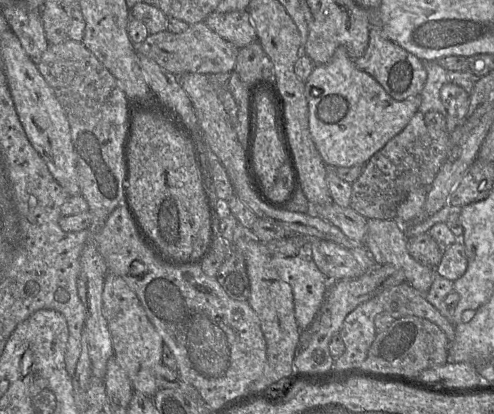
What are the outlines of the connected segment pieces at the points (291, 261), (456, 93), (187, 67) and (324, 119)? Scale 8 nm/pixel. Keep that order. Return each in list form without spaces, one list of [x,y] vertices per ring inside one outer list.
[[[271,256],[271,265],[291,286],[296,322],[301,331],[307,329],[315,320],[330,286],[336,282],[330,282],[306,256]]]
[[[447,83],[440,90],[440,98],[445,109],[446,128],[450,135],[465,120],[470,94],[456,84]]]
[[[205,22],[190,25],[186,31],[179,34],[167,30],[151,34],[144,42],[134,45],[138,54],[155,61],[174,75],[186,73],[210,75],[231,72],[235,69],[240,50],[212,31]]]
[[[345,46],[338,47],[328,63],[315,66],[305,83],[305,95],[309,111],[309,130],[314,144],[324,163],[335,168],[364,166],[407,126],[422,102],[420,95],[403,101],[393,99],[371,75],[356,68]]]

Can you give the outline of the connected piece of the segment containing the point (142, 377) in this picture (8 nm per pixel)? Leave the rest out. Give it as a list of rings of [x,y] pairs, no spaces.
[[[107,273],[104,279],[103,313],[111,334],[114,357],[127,374],[135,392],[153,398],[159,387],[156,383],[157,368],[162,364],[163,340],[148,319],[136,294],[125,281]]]

